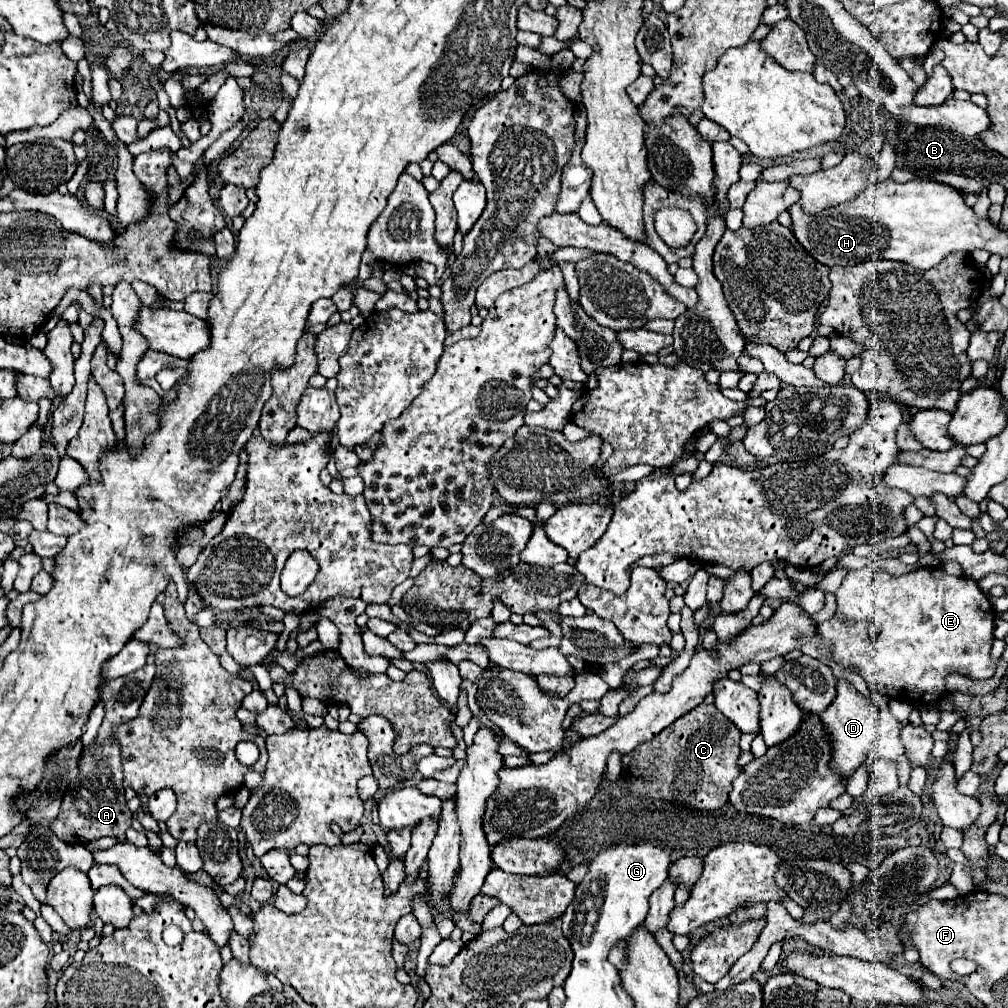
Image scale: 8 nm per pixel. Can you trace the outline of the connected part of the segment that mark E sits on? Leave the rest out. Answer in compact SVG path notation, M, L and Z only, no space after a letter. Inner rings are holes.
M865 566L861 570L851 570L839 590L837 596L837 614L845 618L853 618L853 626L845 626L837 618L831 618L819 626L821 636L833 642L831 658L841 662L843 666L853 664L857 672L867 680L869 686L887 694L889 698L903 702L939 702L945 688L945 676L957 672L961 676L971 676L971 680L993 678L995 662L991 660L991 642L993 642L993 622L995 610L991 600L981 592L977 582L967 576L949 576L939 568L917 568L903 576L891 576L885 570L875 566ZM869 622L881 626L879 638L873 646L867 644L865 628Z

